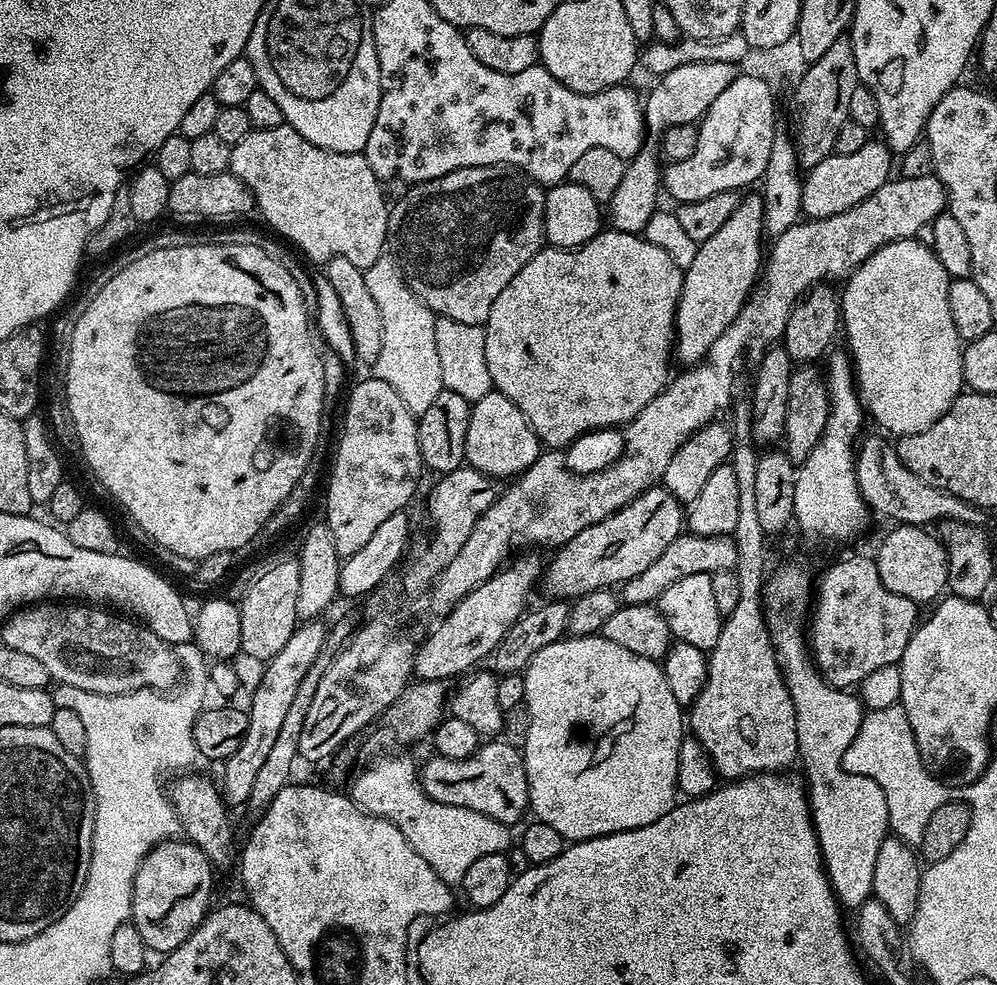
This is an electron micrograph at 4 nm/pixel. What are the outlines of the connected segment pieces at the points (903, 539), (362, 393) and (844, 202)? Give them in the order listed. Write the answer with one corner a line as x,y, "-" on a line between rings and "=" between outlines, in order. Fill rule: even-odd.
896,524
889,528
892,529
885,534
880,549
874,552
882,586
894,590
894,594
902,594
902,598
910,598
917,606
939,601
948,586
948,555
939,535
931,536
927,527
918,524
=
367,379
358,381
348,396
336,461
332,473
326,476
328,497
324,500
323,519
330,534
334,534
334,546
342,558
359,550
390,514
409,507
422,473
417,417
406,410
406,402
398,398
394,386
=
869,142
857,150
855,154
833,154
827,156
818,166
807,169
803,177
802,202
800,211
809,220
830,218
834,214
842,214
850,210
850,206
858,206
878,186
890,179
894,172
894,153
883,142
-
893,159
893,160
892,160

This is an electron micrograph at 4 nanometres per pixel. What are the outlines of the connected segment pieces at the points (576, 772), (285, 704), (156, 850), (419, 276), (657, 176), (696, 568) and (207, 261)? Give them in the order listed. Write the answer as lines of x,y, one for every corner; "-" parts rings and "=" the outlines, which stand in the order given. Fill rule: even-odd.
602,634
594,636
568,636
554,642
550,646
542,646
538,654
524,669
524,704
530,714
529,734
522,749
524,765
526,766
526,782
528,783
528,806
539,823
554,826
558,834
562,834
565,841
593,840
599,836
609,836
615,832
634,830
642,826
650,826
662,818
673,808
678,800
676,779
678,778
678,746
682,746
686,735
686,712
674,698
670,685
666,683
666,674
657,661
642,658
642,654
634,654
618,646
618,642
610,642
=
320,622
301,623
294,634
290,634
290,642
286,642
286,646
282,646
282,650
278,650
278,654
274,654
274,658
263,665
264,673
260,676
260,685
252,692
252,705
247,705
246,708
246,734
240,740
238,750
234,750
234,754
230,754
230,758
222,764
222,795
226,805
247,805
258,770
265,764
274,742
278,739
282,721
294,702
294,694
298,694
298,686
302,686
302,678
306,678
306,670
310,670
321,652
325,651
326,628
322,625
=
187,838
161,840
142,858
132,883
132,914
130,922
142,934
145,949
152,948
159,954
167,953
173,948
182,946
186,938
203,922
210,911
212,900
212,872
214,865
208,861
206,854
=
509,164
470,166
413,184
388,214
388,243
414,294
437,317
485,325
494,298
545,247
545,189
=
708,61
704,63
692,63
679,66
675,70
659,77
655,82
654,88
645,95
644,125
645,136
643,146
638,150
636,156
631,157
627,161
624,173
622,174
622,182
618,185
618,190
614,190
612,197
606,202
606,220
608,220
613,229
617,232
634,232
643,233
646,222
650,220
653,214
658,211
656,204
662,197
662,158
660,156
660,138
663,132
674,125
686,125
697,123
706,113
708,108
713,104
714,99
726,90
734,82
734,78
742,74
742,68
739,63
=
685,531
642,574
634,574
622,585
622,600
626,604
656,604
660,595
668,589
673,582
678,582
693,574
706,574
712,577
714,573
722,570
733,570
736,566
736,544
731,536
696,536
=
201,242
194,246
174,246
166,250
154,250
146,254
146,258
138,258
130,262
114,278
94,294
94,298
83,305
84,313
76,320
76,325
72,328
72,341
68,344
68,373
64,376
64,392
68,395
68,416
72,419
72,424
76,427
76,436
80,439
80,452
84,455
84,460
88,463
90,471
96,475
96,480
132,515
132,520
153,540
153,545
170,550
174,554
182,554
191,560
206,560
219,557
225,552
234,552
236,548
245,546
246,542
254,538
263,524
272,514
278,510
279,506
287,495
290,494
294,486
299,482
312,455
318,451
320,440
320,423
324,420
324,375
322,374
321,349
316,349
316,344
312,341
313,329
308,329
310,324
310,309
302,302
302,290
298,290
298,282
290,278
290,274
280,261
270,258
258,246
242,246
241,244
213,244
211,242

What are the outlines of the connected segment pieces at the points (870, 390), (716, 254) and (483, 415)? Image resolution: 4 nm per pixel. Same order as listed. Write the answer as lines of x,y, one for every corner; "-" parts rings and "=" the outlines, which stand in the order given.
913,238
882,245
847,277
844,292
842,288
839,293
842,336
848,339
853,369
864,368
864,376
862,372
858,380
860,399
867,415
873,416
885,433
893,432
893,437
918,434
934,426
965,387
964,348
958,330
954,330
954,318
950,318
949,283
948,271
931,247
=
759,194
752,196
745,195
740,201
740,205
734,210
734,214
730,214
730,218
726,218
726,222
722,222
722,226
715,232
710,234
710,238
706,238
706,242
698,245
694,254
694,262
690,262
688,268
683,269
684,281
682,282
682,290
680,291
680,301
676,307
676,335
674,337
674,356
677,361
681,360
681,365
691,366
699,362
701,358
710,350
710,346
714,346
715,340
726,330
726,326
730,326
730,322
734,322
734,318
738,318
738,314
742,310
742,306
747,302
750,293
755,289
758,283
758,277
762,272
762,263
766,258
766,233
764,231
764,203
=
493,391
486,398
478,398
472,404
470,426
466,426
466,450
464,458
469,468
476,468
482,474
493,478
509,476
515,478
539,458
542,445
534,434
526,414
506,398
506,394

